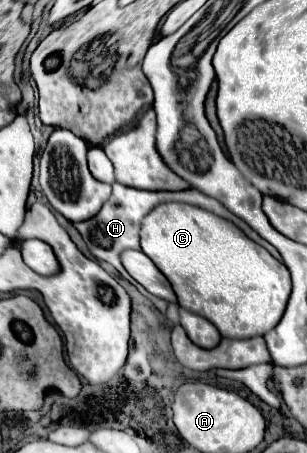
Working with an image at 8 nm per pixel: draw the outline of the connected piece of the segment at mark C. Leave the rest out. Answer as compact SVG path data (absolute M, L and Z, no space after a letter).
M167 202L155 206L141 222L141 250L171 282L179 306L213 322L223 338L253 338L273 330L291 294L291 276L283 262L275 260L263 246L249 240L235 224L191 204Z

